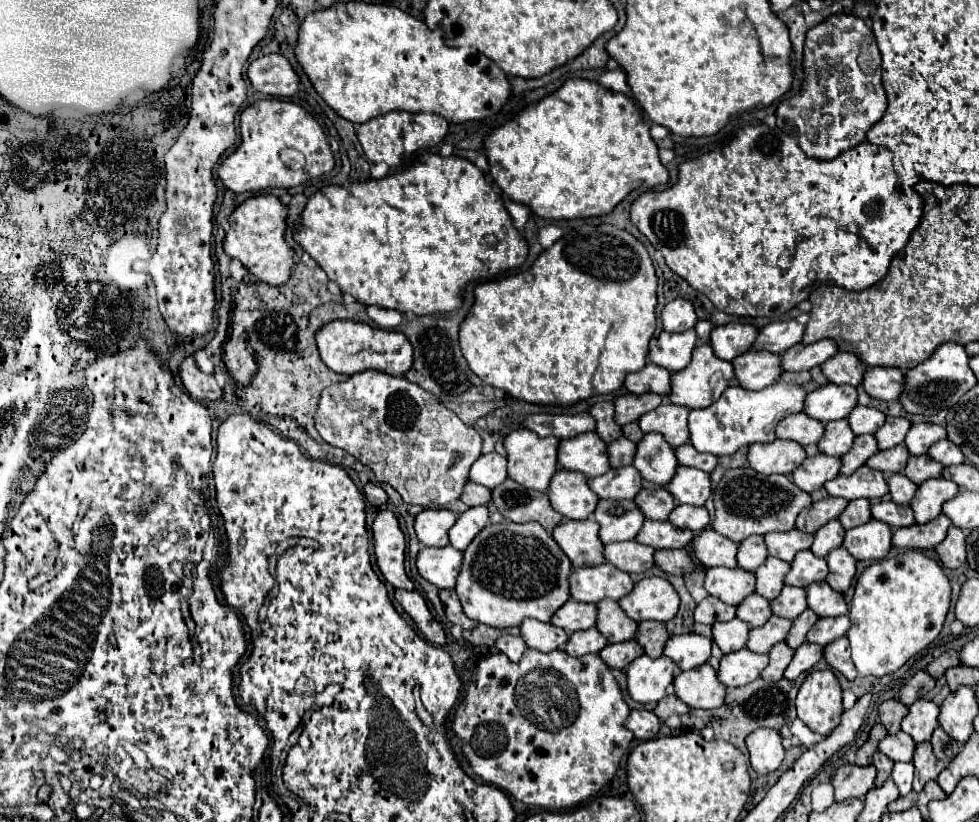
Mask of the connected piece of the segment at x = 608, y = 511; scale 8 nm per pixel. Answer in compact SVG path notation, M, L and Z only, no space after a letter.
M600 500L594 516L600 524L600 540L604 544L636 538L646 520L634 500Z

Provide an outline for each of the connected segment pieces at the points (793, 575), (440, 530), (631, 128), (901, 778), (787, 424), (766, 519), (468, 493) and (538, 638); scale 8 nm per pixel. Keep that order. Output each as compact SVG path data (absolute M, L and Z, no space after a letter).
M802 550L796 554L792 570L784 578L784 582L790 586L808 588L808 584L826 580L826 576L828 576L828 562L824 558L814 556L812 550Z
M446 508L422 510L414 520L414 530L418 540L426 546L448 546L448 528L452 528L456 520L458 516Z
M566 80L566 84L540 102L514 113L512 120L496 128L484 142L490 176L514 202L528 206L548 220L574 220L610 214L632 190L668 184L670 172L660 162L658 146L650 136L650 126L642 120L636 104L596 82Z
M896 762L892 768L892 780L896 782L900 794L912 792L912 776L914 776L914 764L912 762Z
M800 412L784 418L776 426L776 436L784 440L796 440L802 446L808 444L818 444L820 436L824 436L824 424L818 420L812 420L812 416Z
M736 468L728 470L716 492L714 492L714 506L716 506L716 518L714 518L714 530L722 536L730 538L732 542L740 544L740 540L746 540L752 534L768 534L768 532L788 532L794 528L796 516L812 504L812 496L796 484L788 476L764 476L752 468Z
M468 482L460 500L466 502L468 506L480 506L480 504L486 506L490 502L490 490L484 486L478 486L474 482Z
M532 618L524 620L520 630L522 630L522 638L532 650L552 652L552 650L564 648L564 644L568 642L568 634L562 628L556 628L554 624L536 622Z

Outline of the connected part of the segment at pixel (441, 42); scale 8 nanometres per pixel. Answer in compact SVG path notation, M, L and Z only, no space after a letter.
M346 2L346 4L336 4L332 8L326 8L326 10L318 10L318 12L312 12L304 18L304 24L300 26L300 32L298 32L298 46L296 46L296 58L300 62L300 66L304 68L304 72L308 74L312 86L316 88L316 92L324 98L324 102L342 118L350 120L352 124L364 124L372 118L378 118L378 116L384 116L388 112L398 112L398 110L404 110L404 112L432 112L432 114L438 114L438 116L444 116L448 122L454 122L454 124L462 124L462 122L472 122L472 120L484 120L484 118L490 118L490 116L496 116L502 106L508 102L508 98L512 96L512 84L506 76L506 72L494 64L492 60L488 60L488 56L484 56L482 52L474 50L474 48L462 48L462 46L450 46L448 40L444 36L440 36L440 32L432 32L424 20L420 18L414 18L410 16L408 12L400 10L396 6L388 8L388 4L372 4L372 2Z

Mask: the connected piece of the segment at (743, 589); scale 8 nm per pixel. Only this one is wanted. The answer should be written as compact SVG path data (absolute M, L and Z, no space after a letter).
M708 568L706 570L706 582L704 582L708 594L720 598L724 604L740 604L744 596L750 596L756 590L756 578L752 572L744 572L744 568Z

